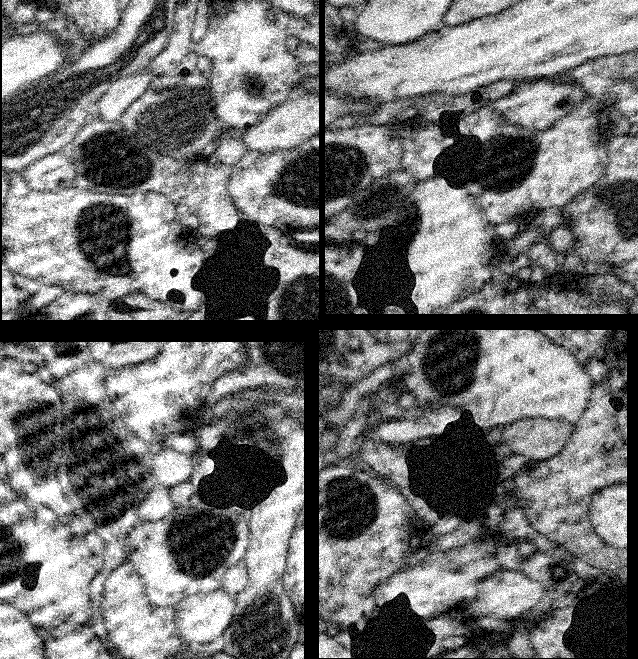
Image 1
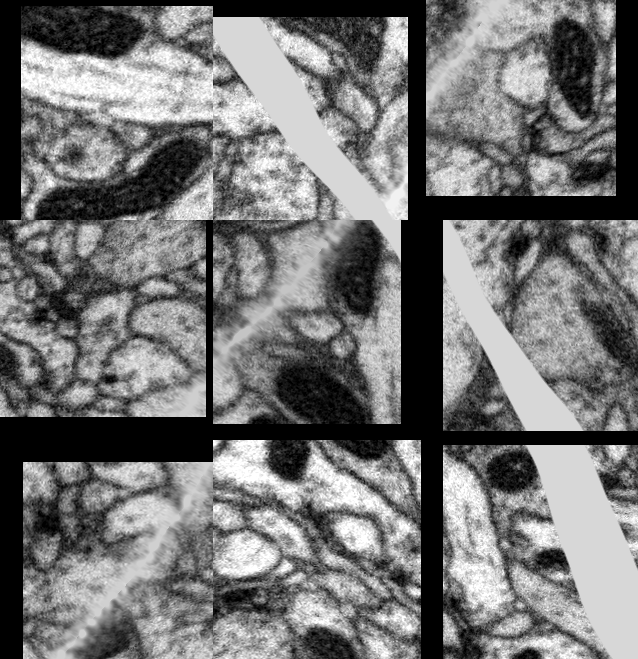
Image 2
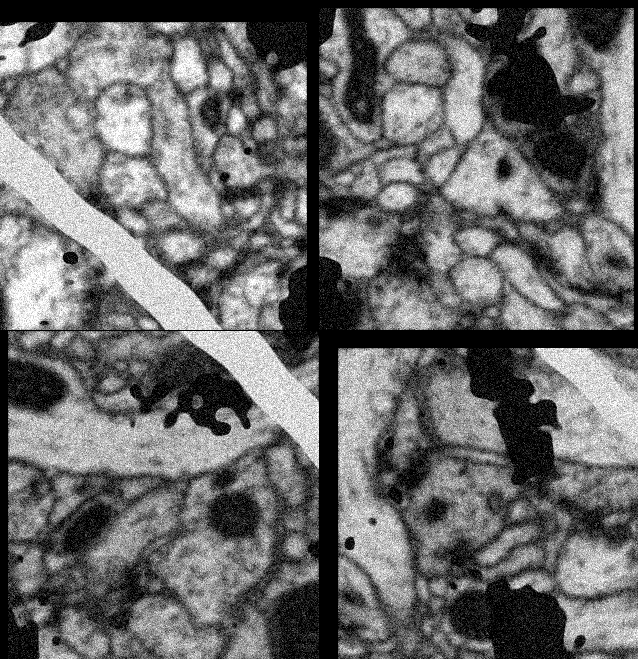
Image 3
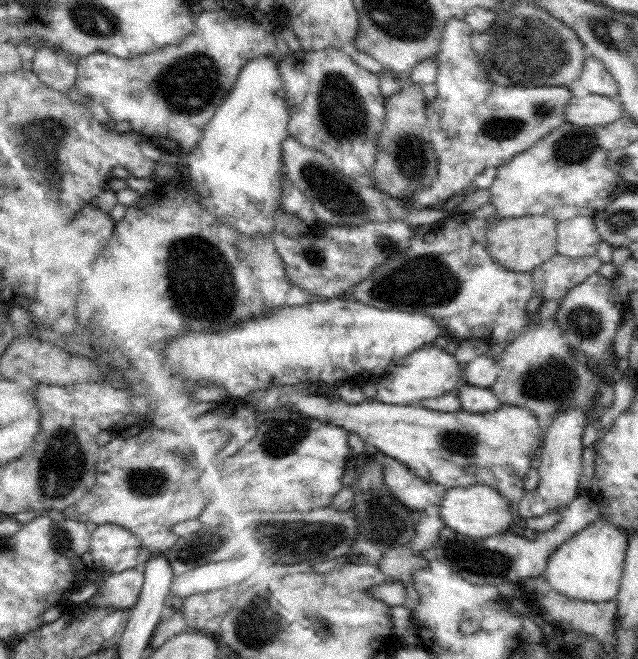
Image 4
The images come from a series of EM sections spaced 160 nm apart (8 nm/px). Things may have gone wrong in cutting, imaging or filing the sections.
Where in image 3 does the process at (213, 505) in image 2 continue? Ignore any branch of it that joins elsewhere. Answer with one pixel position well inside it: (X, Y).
(472, 241)

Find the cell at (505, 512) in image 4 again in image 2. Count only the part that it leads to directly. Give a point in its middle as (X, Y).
(243, 554)

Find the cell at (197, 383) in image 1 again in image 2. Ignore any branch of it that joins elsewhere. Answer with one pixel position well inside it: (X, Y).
(142, 364)

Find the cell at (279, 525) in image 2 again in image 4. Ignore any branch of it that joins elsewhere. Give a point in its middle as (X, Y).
(218, 575)

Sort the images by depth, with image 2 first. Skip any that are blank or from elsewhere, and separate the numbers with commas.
2, 3, 1, 4

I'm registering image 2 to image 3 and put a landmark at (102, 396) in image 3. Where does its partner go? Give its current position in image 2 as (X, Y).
(191, 41)

